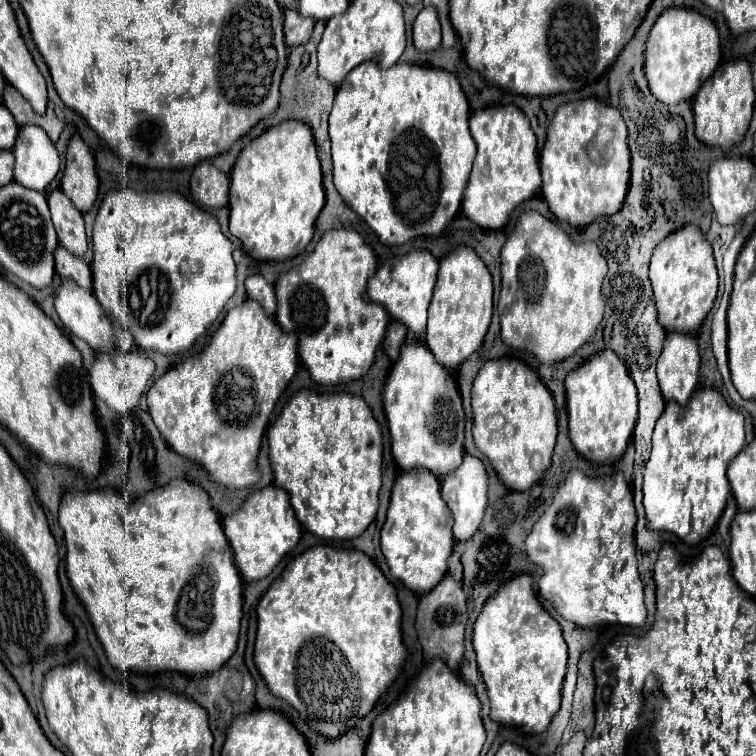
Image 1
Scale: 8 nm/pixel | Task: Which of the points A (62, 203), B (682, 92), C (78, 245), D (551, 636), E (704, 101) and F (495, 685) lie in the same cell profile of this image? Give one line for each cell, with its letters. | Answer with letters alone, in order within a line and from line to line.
A C
B
D F
E

